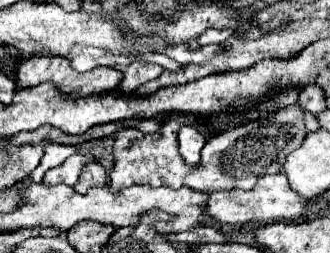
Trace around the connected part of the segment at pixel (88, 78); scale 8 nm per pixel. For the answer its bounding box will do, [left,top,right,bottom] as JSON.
[17,55,121,97]

